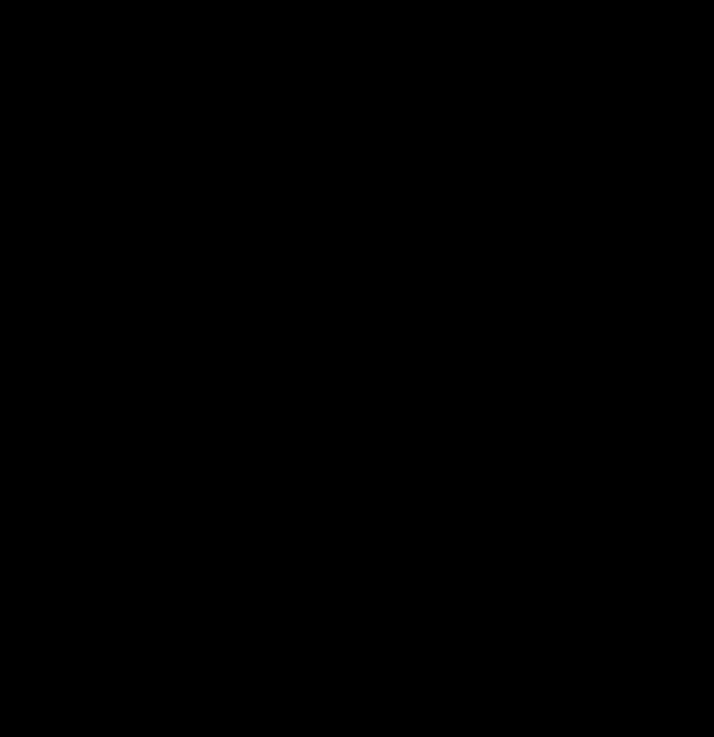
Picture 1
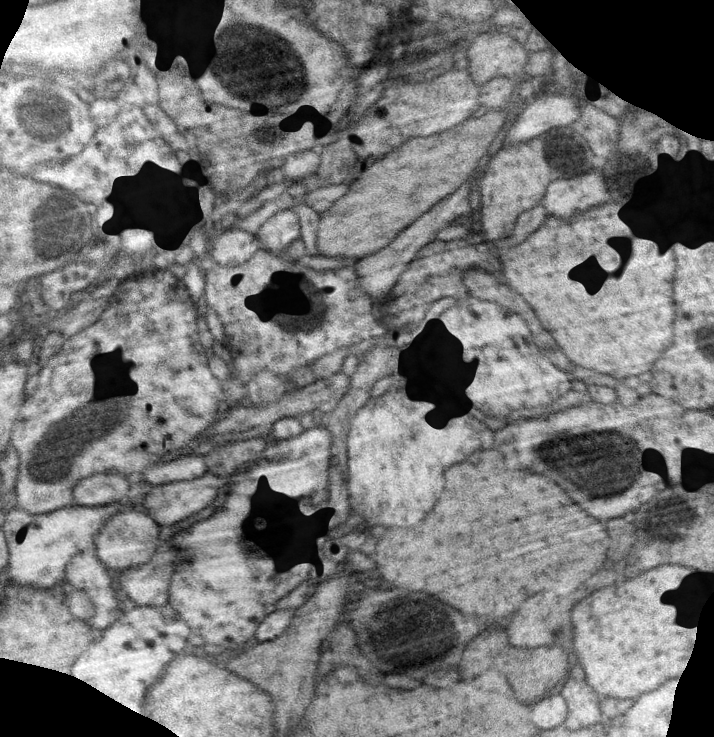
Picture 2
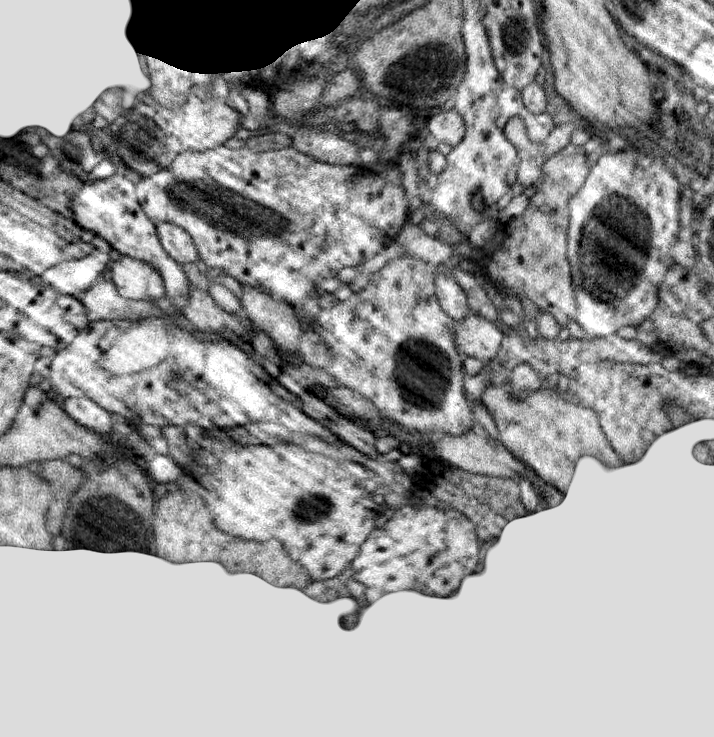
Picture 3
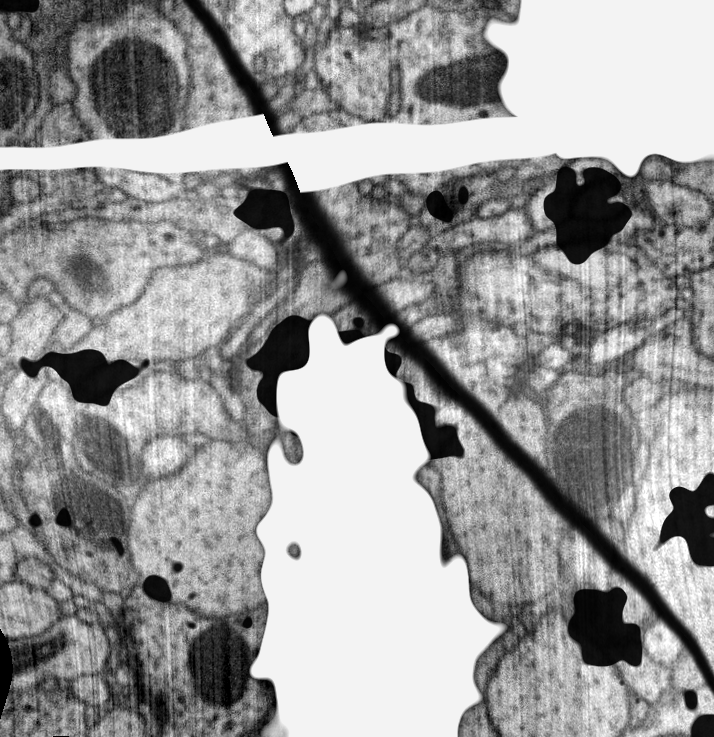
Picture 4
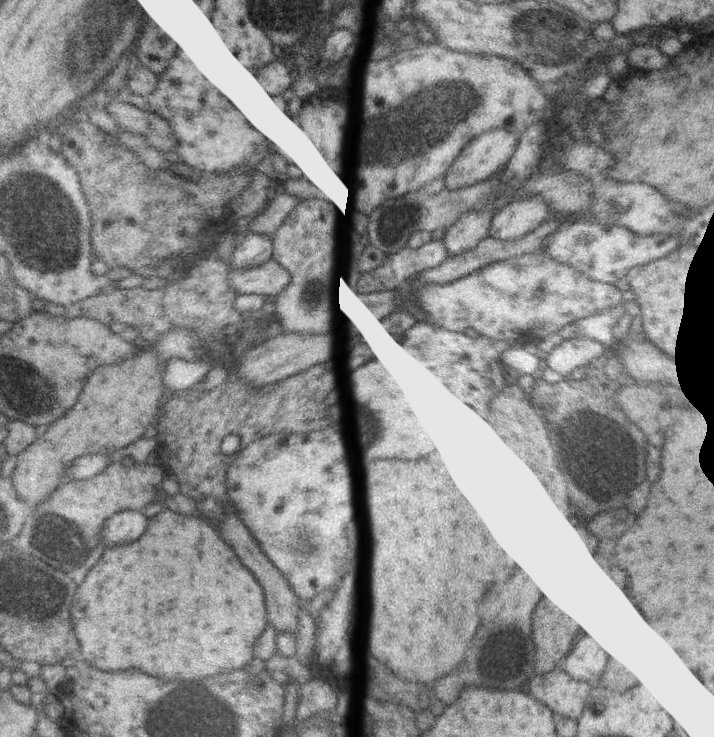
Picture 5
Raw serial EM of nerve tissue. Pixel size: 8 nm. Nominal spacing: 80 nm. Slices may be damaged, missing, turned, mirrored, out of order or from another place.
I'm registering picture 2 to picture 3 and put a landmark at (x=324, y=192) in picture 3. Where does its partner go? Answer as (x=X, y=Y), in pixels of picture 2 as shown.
(x=121, y=331)

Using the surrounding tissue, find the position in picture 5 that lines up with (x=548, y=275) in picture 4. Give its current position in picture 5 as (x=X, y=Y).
(x=480, y=294)

